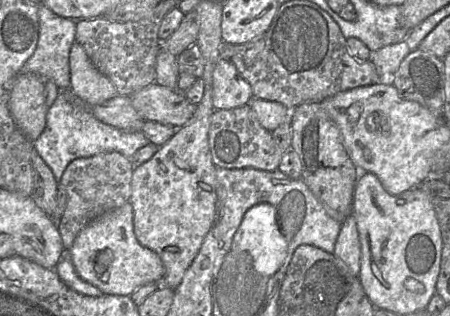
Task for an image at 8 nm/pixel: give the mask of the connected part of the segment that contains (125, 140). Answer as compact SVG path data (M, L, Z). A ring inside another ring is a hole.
M60 92L53 105L47 110L46 126L40 137L33 142L33 147L51 169L57 183L60 182L67 166L79 158L88 158L102 153L117 152L130 159L140 148L147 145L147 139L140 132L129 133L118 130L99 121L82 101L68 92Z

